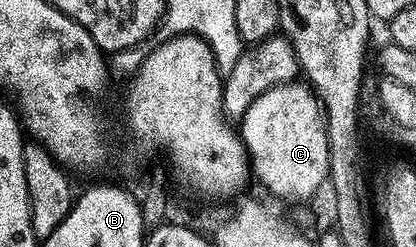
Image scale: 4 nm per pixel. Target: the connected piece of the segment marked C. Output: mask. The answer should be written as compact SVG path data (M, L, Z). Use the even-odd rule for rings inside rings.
M288 84L275 86L256 97L252 106L244 112L241 119L241 137L247 147L250 169L259 177L259 182L271 194L279 198L310 199L317 192L317 186L329 177L331 168L331 149L327 147L327 127L321 103L306 85Z

